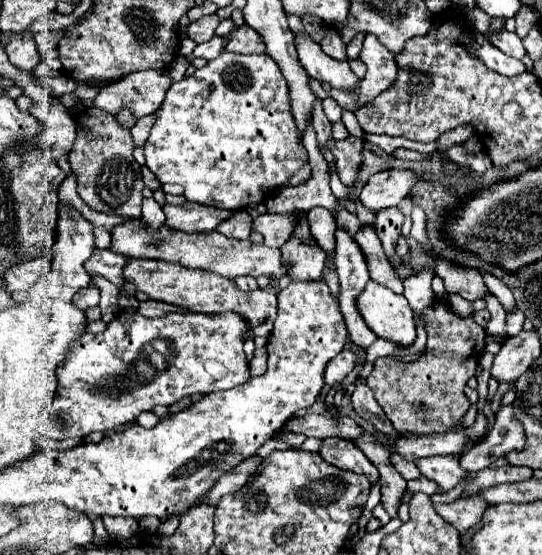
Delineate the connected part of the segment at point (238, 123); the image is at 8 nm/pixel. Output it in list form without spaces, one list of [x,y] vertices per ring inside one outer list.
[[[224,51],[204,69],[196,69],[182,81],[174,83],[164,103],[156,111],[156,123],[144,143],[148,169],[160,183],[184,185],[188,201],[218,209],[246,209],[262,203],[274,189],[308,165],[308,151],[290,113],[290,95],[278,63],[270,55],[240,55]]]

